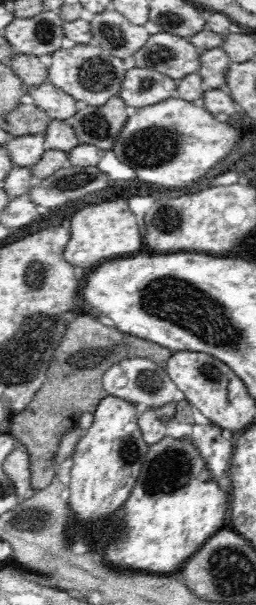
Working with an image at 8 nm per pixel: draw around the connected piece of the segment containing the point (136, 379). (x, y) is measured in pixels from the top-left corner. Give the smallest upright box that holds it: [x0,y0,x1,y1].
[102,358,178,413]

